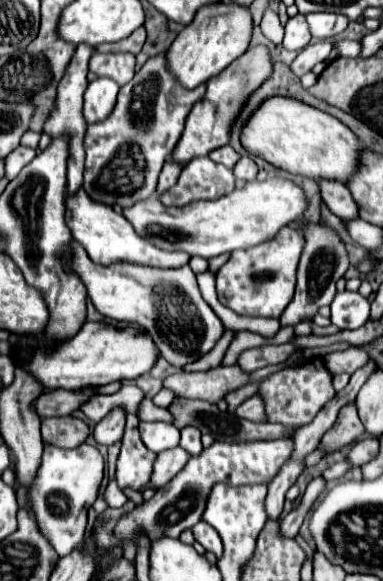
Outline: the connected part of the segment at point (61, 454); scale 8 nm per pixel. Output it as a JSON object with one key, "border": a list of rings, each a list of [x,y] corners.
{"border":[[[81,444],[73,450],[63,450],[55,446],[45,446],[43,462],[39,466],[37,478],[29,490],[29,504],[39,528],[49,538],[51,546],[59,556],[69,556],[79,550],[81,554],[89,554],[85,546],[85,526],[87,526],[87,510],[93,506],[99,484],[103,480],[103,456],[95,446]]]}

